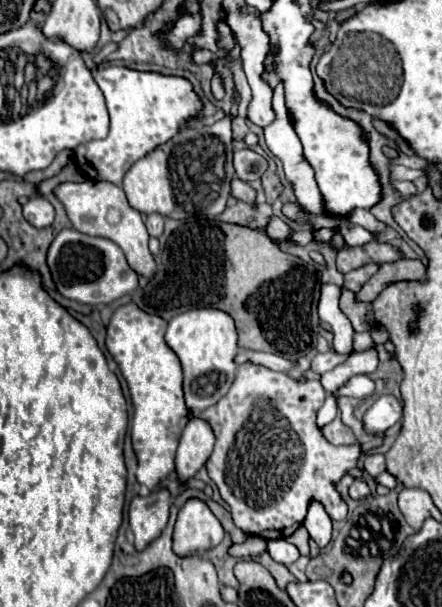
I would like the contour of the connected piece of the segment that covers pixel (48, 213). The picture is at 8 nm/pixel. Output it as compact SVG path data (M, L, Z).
M32 197L24 205L24 217L34 227L48 227L54 221L54 207L44 197Z

